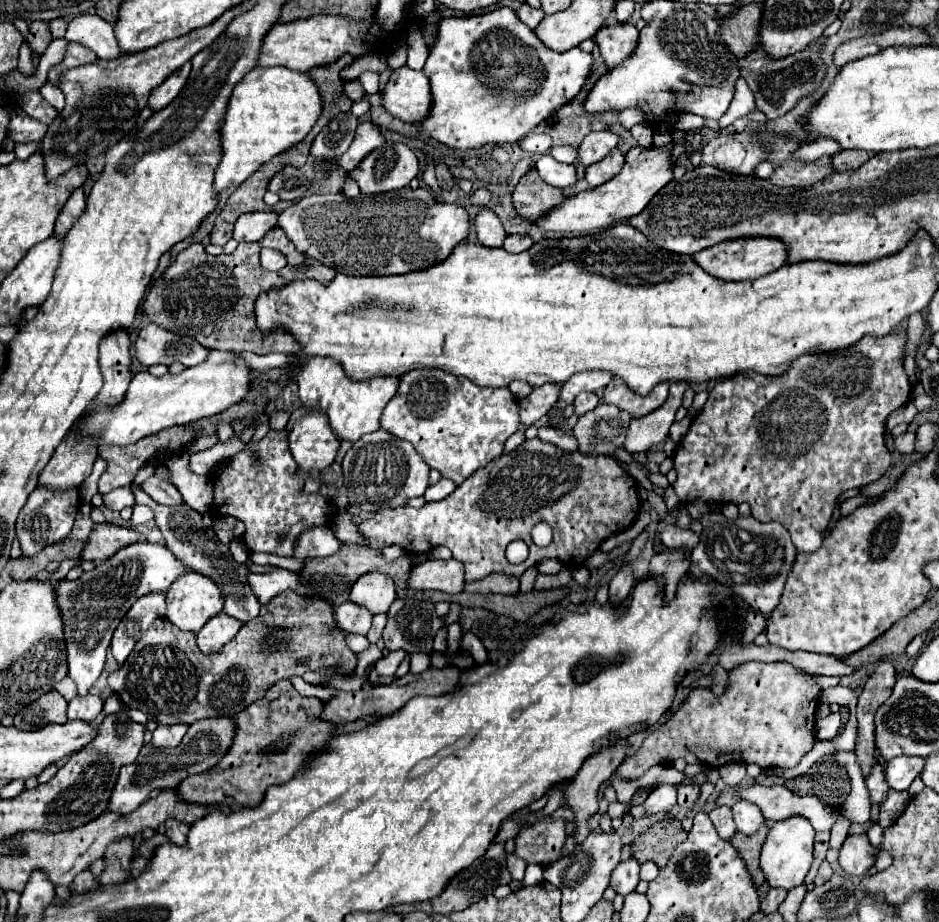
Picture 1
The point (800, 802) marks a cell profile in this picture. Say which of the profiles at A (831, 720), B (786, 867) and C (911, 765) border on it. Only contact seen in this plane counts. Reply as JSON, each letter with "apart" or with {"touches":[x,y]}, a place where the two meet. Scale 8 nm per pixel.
{"A":"apart","B":{"touches":[795,816]},"C":"apart"}

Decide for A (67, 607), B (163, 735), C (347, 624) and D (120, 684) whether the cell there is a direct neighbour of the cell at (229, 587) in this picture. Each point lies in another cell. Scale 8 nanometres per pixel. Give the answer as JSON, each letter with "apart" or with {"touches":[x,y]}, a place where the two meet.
{"A":{"touches":[179,558]},"B":"apart","C":"apart","D":{"touches":[255,618]}}

